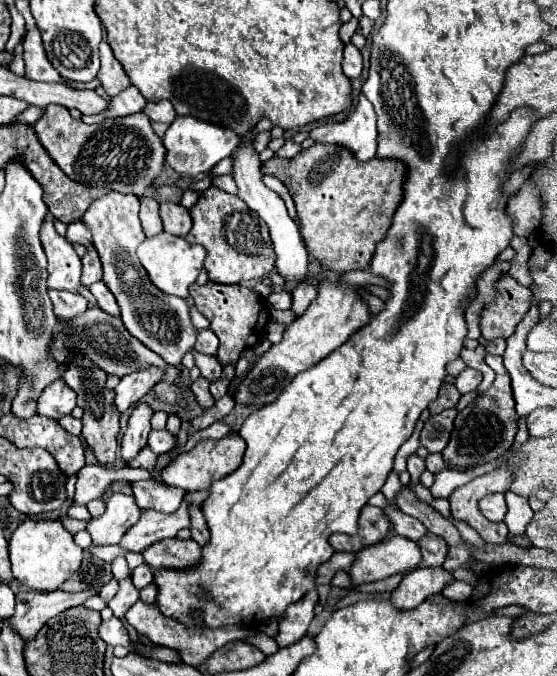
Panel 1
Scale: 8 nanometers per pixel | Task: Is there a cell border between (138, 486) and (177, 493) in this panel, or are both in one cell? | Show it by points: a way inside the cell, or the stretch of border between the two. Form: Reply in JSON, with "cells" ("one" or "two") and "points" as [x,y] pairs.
{"cells":"one","points":[[143,484]]}

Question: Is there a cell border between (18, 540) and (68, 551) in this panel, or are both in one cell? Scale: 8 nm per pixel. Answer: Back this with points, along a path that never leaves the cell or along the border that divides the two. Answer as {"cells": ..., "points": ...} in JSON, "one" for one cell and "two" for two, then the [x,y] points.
{"cells":"one","points":[[49,557]]}

